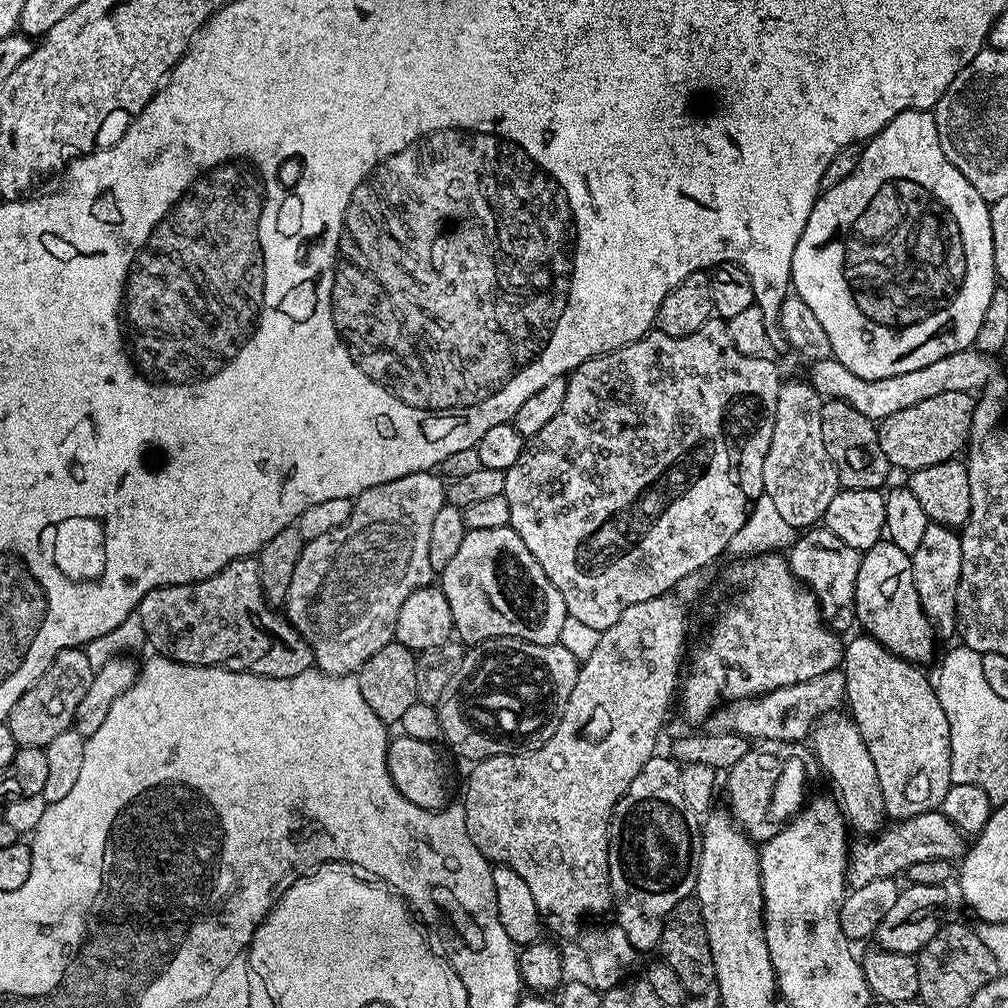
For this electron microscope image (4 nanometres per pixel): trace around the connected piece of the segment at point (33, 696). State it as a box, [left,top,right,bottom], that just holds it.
[6,647,94,749]

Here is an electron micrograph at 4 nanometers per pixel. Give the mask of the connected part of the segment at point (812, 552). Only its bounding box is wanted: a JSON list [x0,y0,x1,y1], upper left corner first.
[790,526,861,634]

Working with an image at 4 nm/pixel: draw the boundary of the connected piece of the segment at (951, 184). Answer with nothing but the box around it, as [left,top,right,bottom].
[791,110,998,380]

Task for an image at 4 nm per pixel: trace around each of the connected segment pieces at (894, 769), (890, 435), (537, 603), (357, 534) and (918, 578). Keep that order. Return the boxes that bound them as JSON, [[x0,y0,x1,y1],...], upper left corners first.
[[842,634,953,821],[878,390,977,474],[438,526,569,646],[282,471,446,661],[911,522,962,632]]

